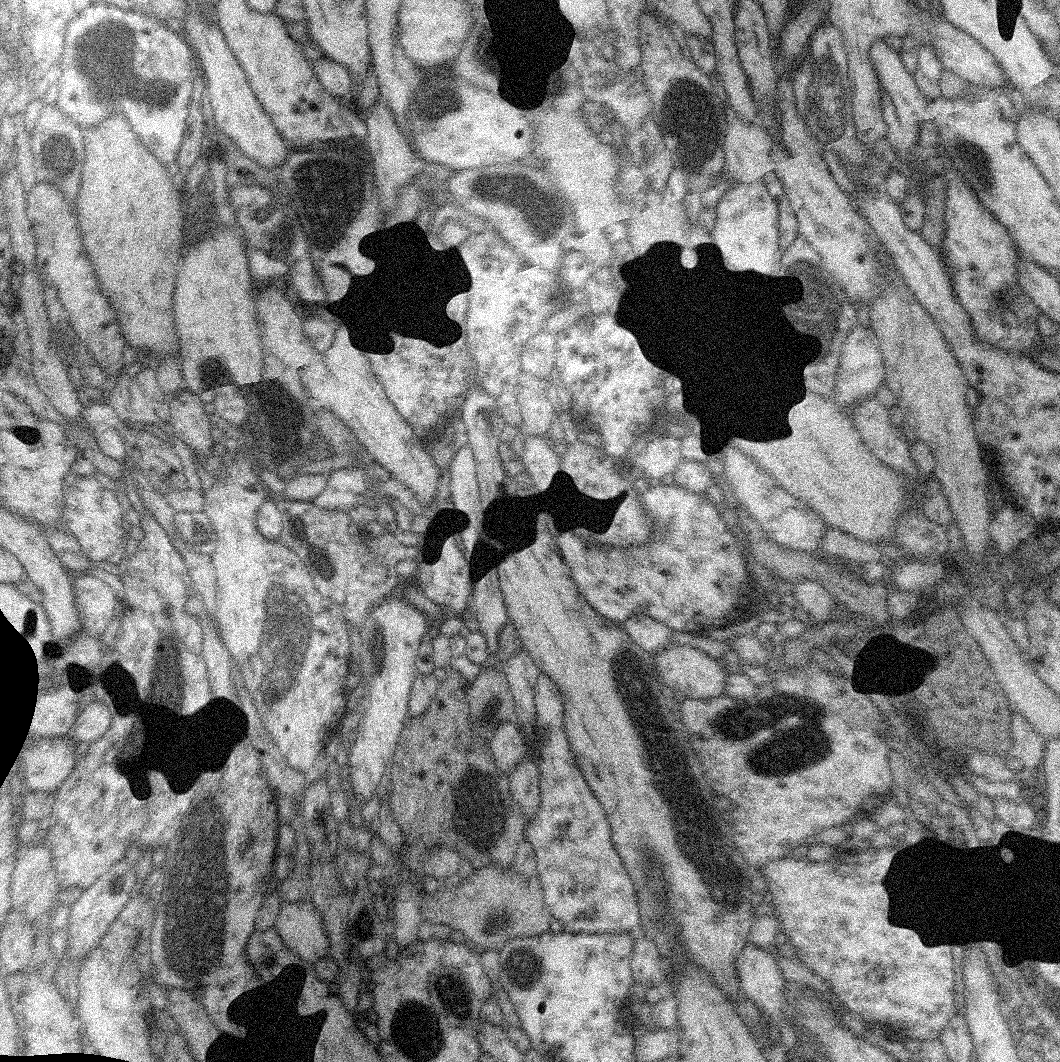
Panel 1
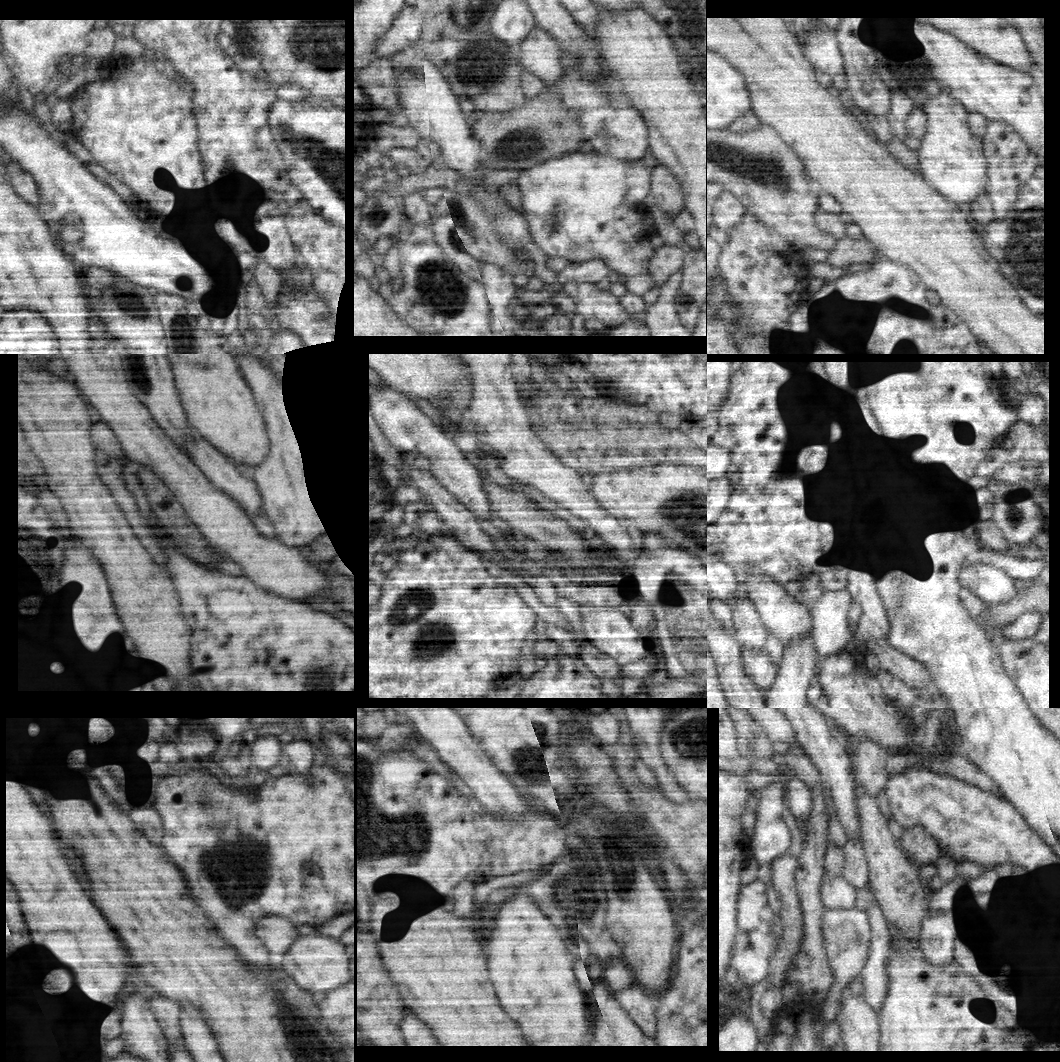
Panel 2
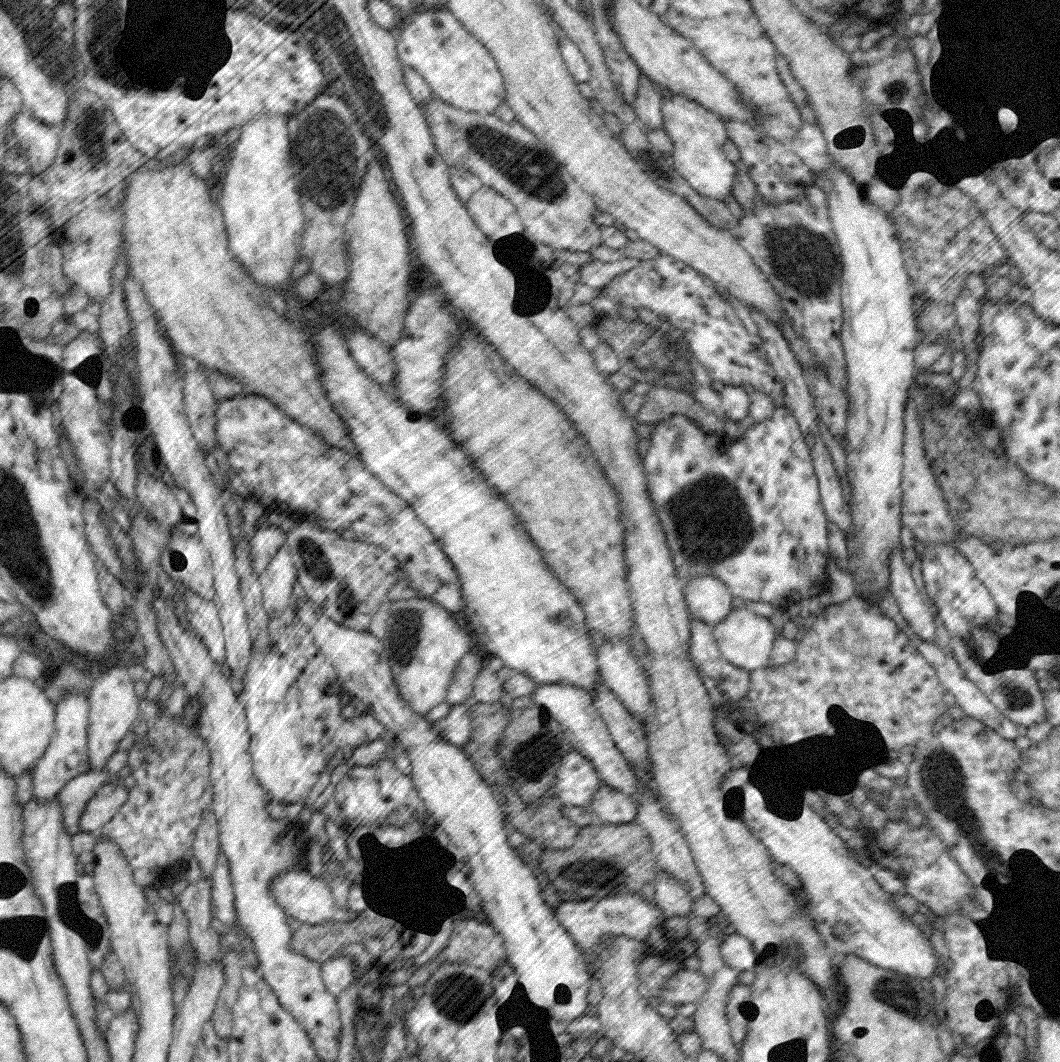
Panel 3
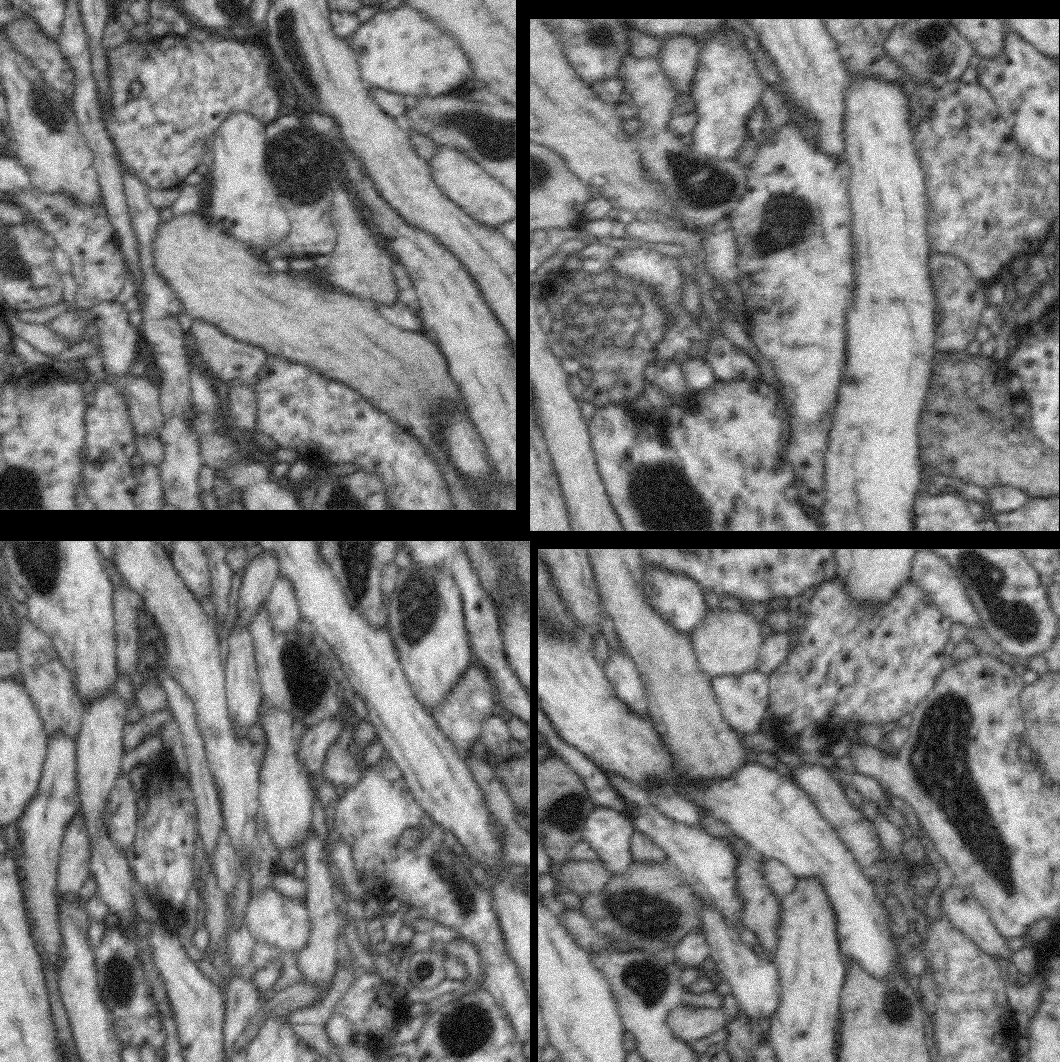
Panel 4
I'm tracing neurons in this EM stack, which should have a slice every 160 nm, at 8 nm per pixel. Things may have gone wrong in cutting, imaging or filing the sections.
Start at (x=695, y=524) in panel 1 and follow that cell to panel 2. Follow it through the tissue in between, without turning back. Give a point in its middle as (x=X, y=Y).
(x=298, y=848)

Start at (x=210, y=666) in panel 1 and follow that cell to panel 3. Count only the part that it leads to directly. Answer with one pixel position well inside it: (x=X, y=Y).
(x=205, y=619)

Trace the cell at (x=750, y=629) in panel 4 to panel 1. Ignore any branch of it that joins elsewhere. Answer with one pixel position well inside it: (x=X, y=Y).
(x=693, y=675)

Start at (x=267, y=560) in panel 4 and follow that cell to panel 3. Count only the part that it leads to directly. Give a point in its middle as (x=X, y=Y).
(x=264, y=547)

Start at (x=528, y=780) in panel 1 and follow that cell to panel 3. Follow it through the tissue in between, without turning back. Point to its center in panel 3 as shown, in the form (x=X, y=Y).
(x=614, y=807)

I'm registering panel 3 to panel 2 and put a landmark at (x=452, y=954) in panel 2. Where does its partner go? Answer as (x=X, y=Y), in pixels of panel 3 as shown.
(x=183, y=196)

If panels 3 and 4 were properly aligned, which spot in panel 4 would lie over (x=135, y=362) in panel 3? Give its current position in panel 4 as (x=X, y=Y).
(x=170, y=360)

